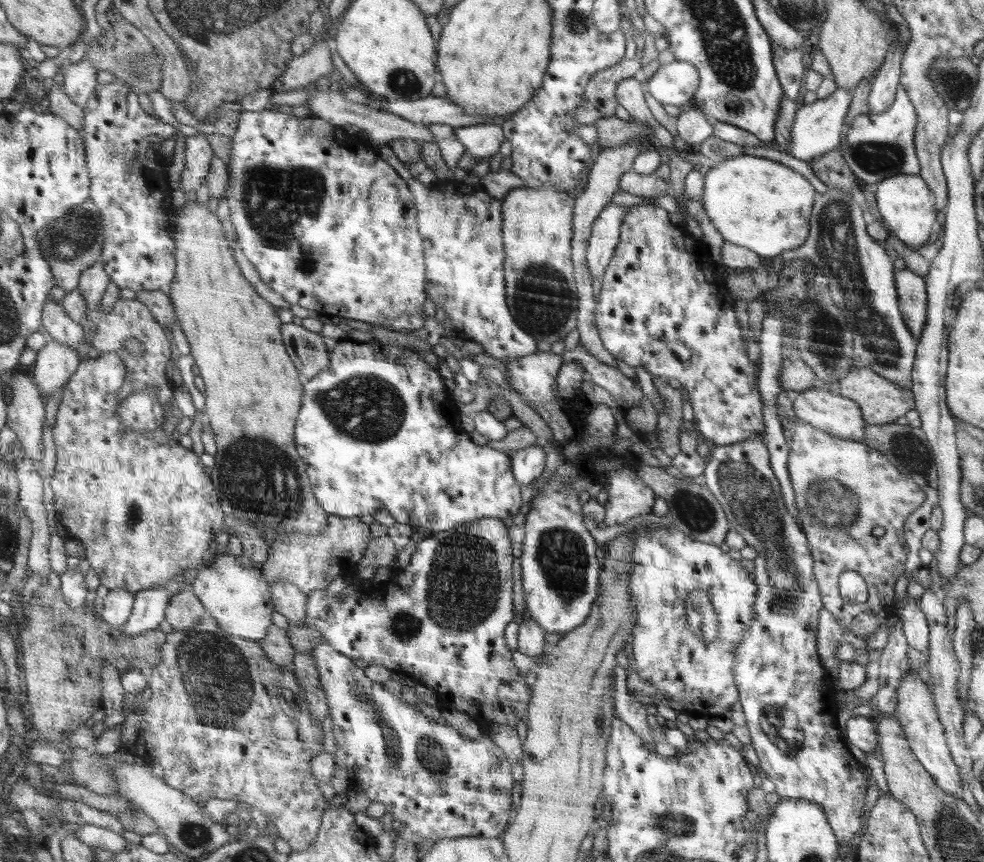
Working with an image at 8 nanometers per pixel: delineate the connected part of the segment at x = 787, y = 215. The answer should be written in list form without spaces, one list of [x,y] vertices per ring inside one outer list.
[[[747,154],[713,164],[704,173],[704,194],[700,202],[724,241],[748,248],[767,259],[801,247],[809,238],[809,231],[812,230],[809,222],[813,217],[816,192],[802,174],[780,162]]]

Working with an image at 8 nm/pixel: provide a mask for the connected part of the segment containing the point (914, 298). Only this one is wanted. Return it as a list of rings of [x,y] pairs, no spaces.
[[[907,267],[896,270],[897,292],[900,294],[901,315],[912,330],[914,336],[920,338],[926,322],[926,286],[918,274],[912,274]]]

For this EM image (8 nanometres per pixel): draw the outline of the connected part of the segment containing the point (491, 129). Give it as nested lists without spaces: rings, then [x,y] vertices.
[[[481,123],[456,128],[456,137],[476,158],[493,156],[499,152],[505,141],[503,129],[496,123]]]

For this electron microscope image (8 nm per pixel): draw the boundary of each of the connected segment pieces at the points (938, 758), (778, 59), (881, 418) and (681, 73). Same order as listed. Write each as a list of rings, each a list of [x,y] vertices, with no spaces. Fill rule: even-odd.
[[[910,668],[906,673],[898,688],[898,704],[896,704],[896,710],[892,716],[901,721],[904,726],[906,739],[909,740],[917,759],[933,775],[934,780],[942,789],[945,789],[950,796],[956,797],[956,792],[962,786],[960,774],[954,764],[955,760],[952,760],[953,756],[950,756],[951,750],[948,750],[949,746],[946,746],[948,738],[944,738],[945,725],[940,724],[941,720],[938,720],[938,716],[936,716],[937,708],[934,708],[935,702],[932,702],[933,694],[930,694],[930,690],[926,688],[926,684],[922,682],[918,672]]]
[[[774,44],[773,48],[773,64],[776,66],[777,77],[780,78],[784,98],[796,101],[804,84],[802,47],[796,50],[784,50]]]
[[[868,367],[850,370],[849,374],[844,375],[844,378],[838,382],[836,390],[842,396],[850,397],[850,400],[855,400],[861,405],[868,425],[894,423],[897,418],[916,407],[916,396],[911,389],[900,387],[894,381],[886,379],[881,373],[874,372]]]
[[[676,61],[661,66],[647,81],[647,91],[662,104],[675,107],[686,105],[701,83],[696,65],[685,61]]]

